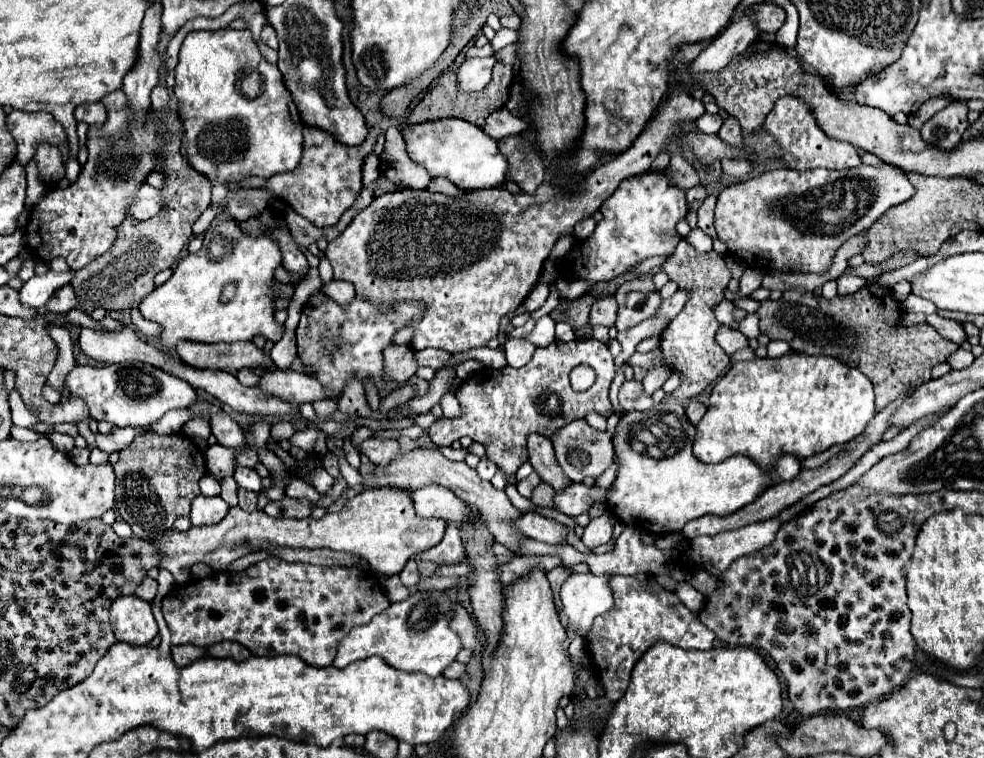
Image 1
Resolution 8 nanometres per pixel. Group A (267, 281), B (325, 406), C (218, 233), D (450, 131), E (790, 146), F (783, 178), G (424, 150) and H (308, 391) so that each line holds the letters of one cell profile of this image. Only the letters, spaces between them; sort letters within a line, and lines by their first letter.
A C
B
D G
E
F
H

